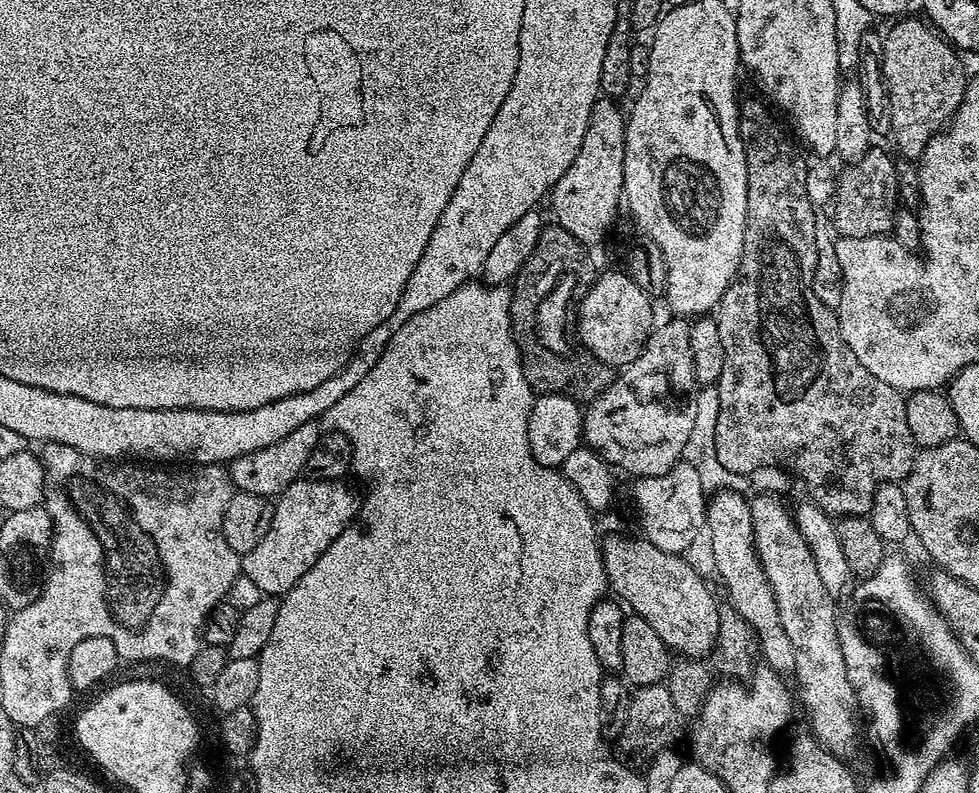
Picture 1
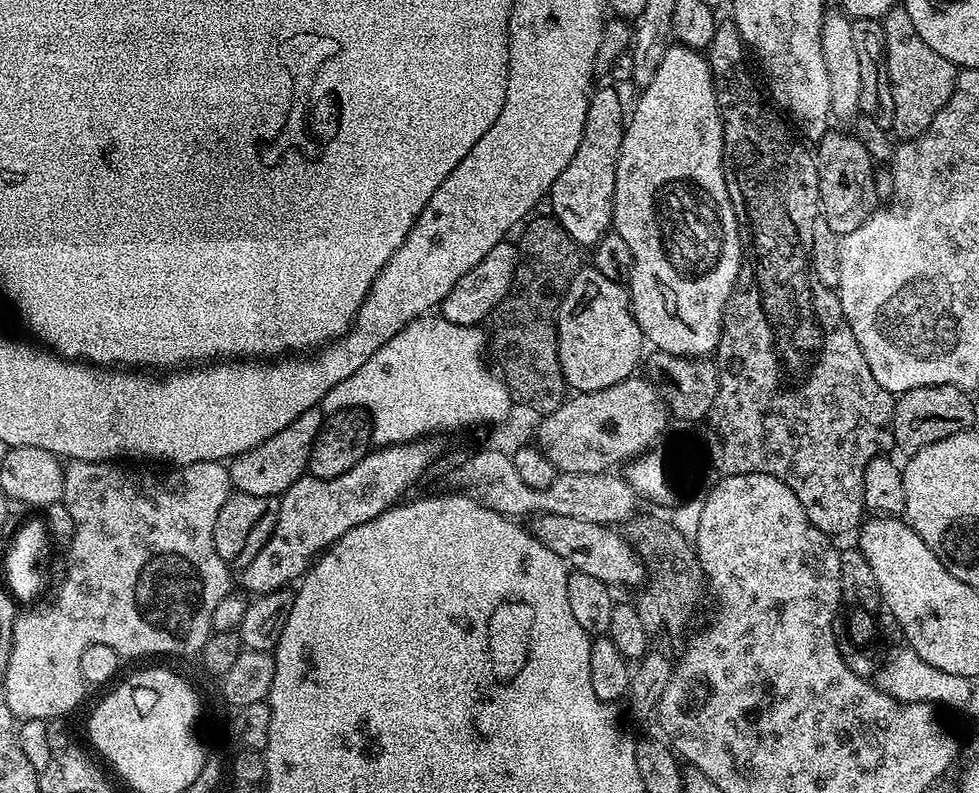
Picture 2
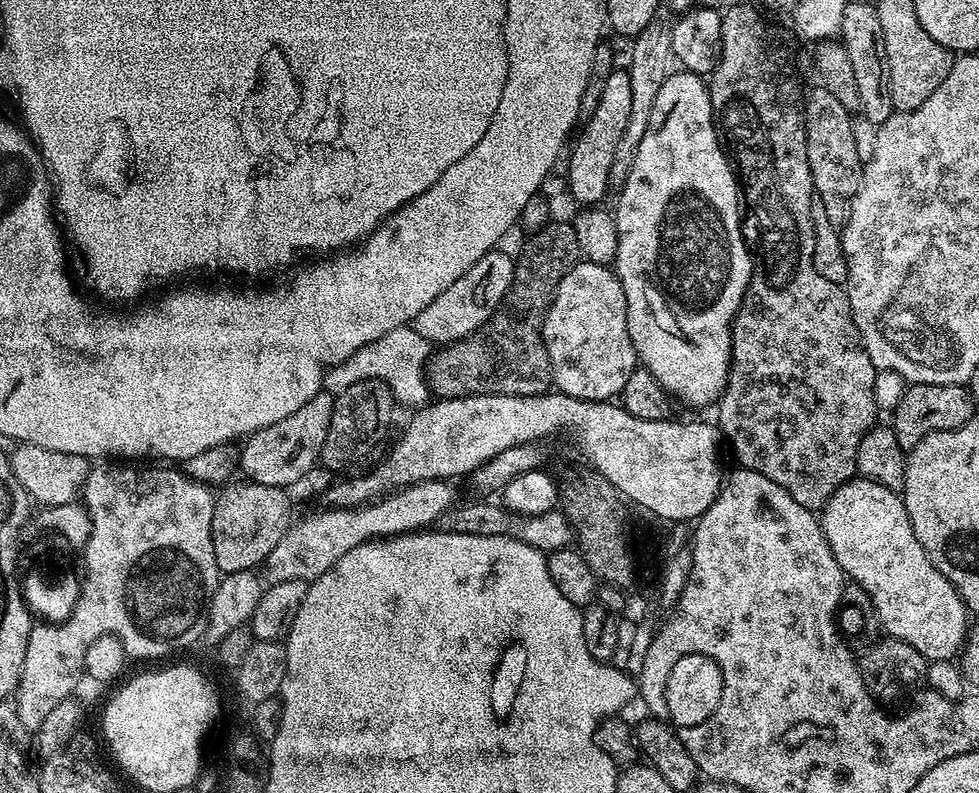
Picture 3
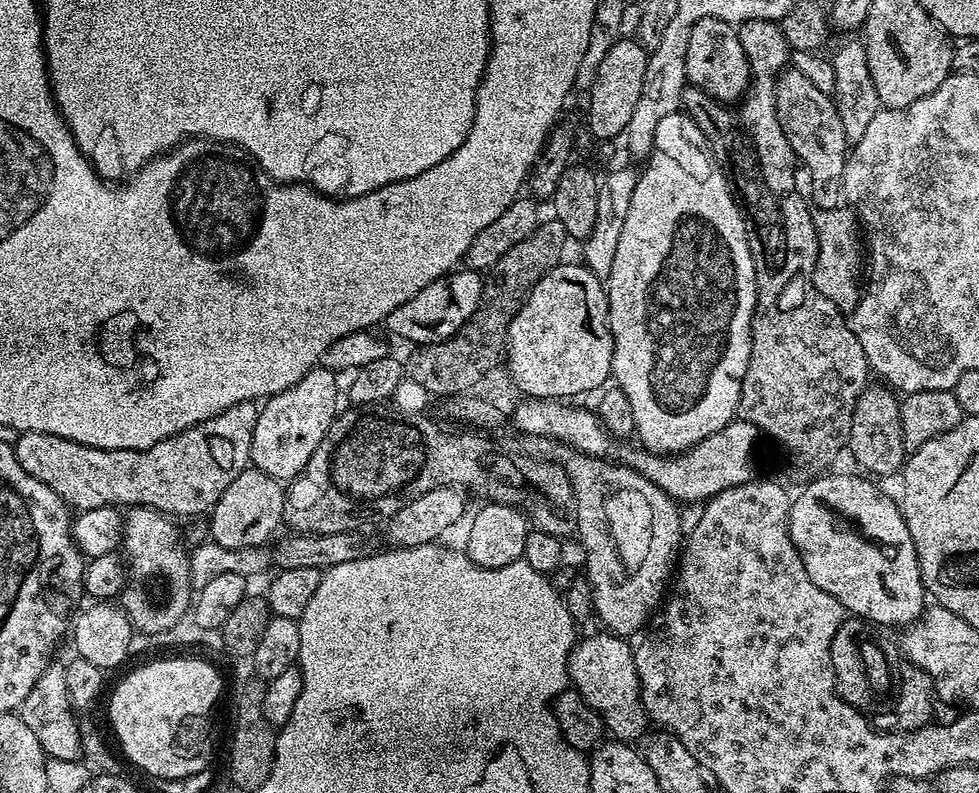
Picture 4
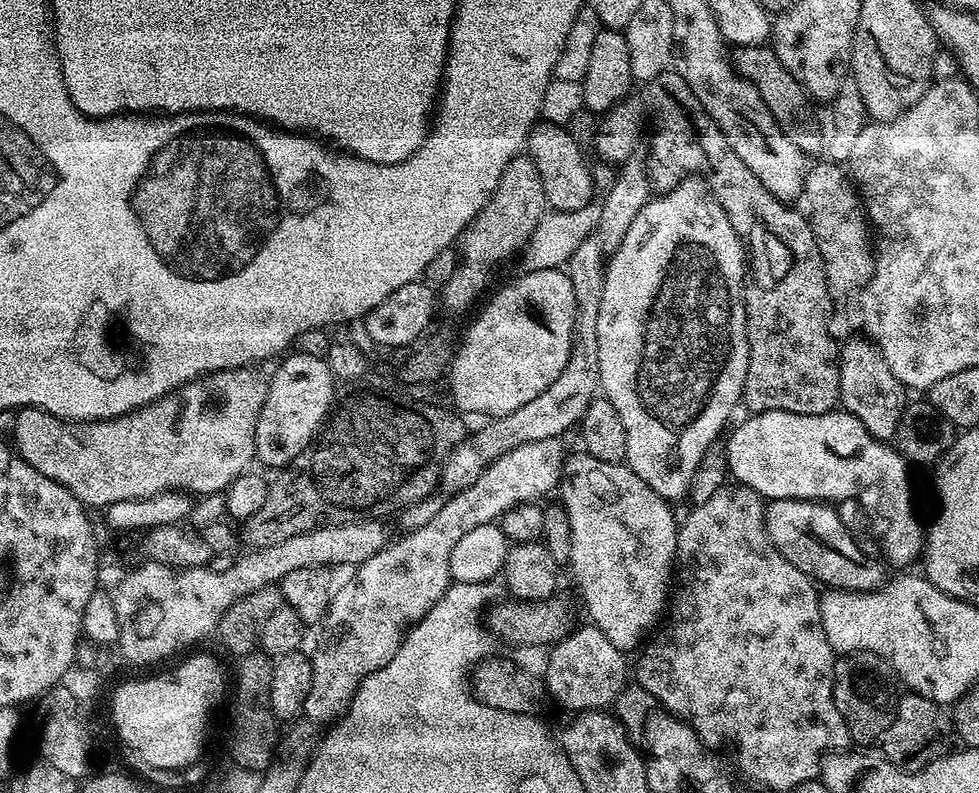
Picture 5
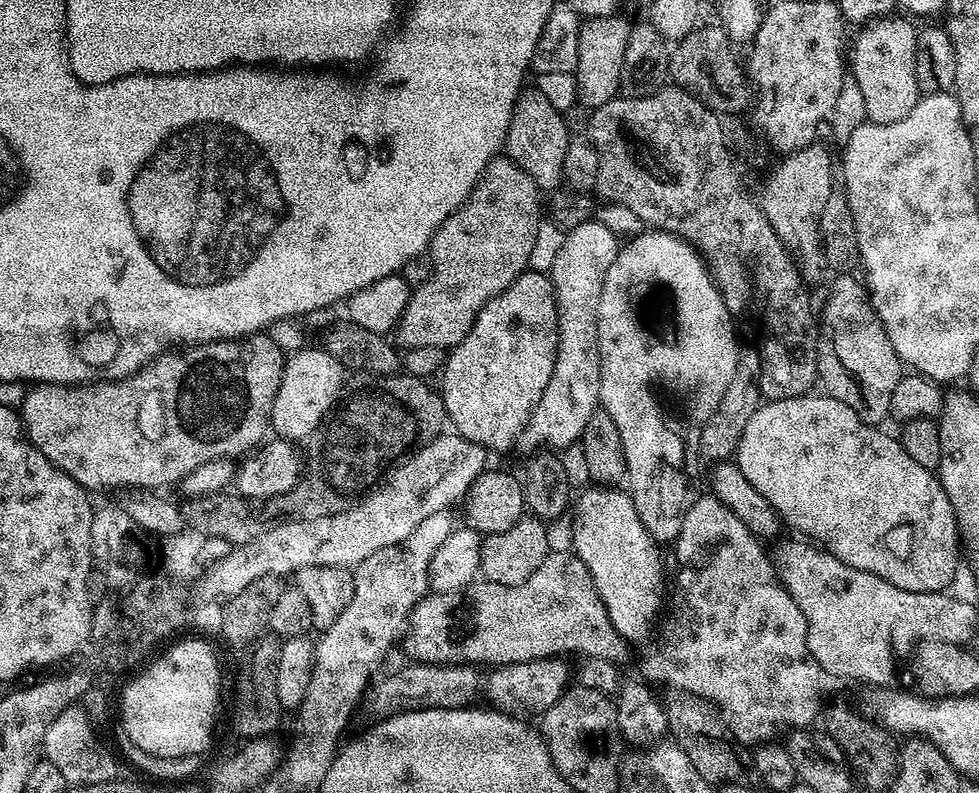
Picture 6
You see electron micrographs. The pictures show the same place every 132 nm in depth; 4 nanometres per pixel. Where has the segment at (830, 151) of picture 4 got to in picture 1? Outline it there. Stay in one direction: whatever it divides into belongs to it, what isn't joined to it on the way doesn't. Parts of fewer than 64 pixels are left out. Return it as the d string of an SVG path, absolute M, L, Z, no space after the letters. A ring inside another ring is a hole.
M873 146L862 158L843 169L836 184L836 205L830 211L830 220L840 236L870 238L886 236L896 224L899 190L895 174L895 159L888 157L879 146Z

